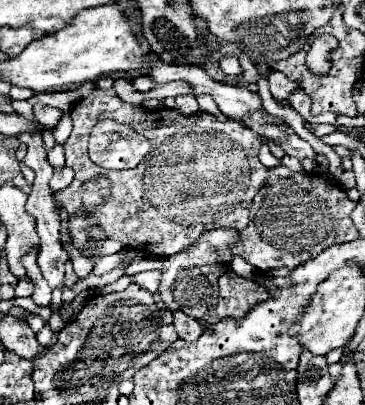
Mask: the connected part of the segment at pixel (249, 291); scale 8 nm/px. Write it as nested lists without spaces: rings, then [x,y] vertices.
[[[228,271],[220,277],[218,291],[218,303],[208,309],[200,323],[214,325],[226,317],[244,317],[256,303],[268,299],[268,291],[264,285],[252,279],[244,279],[234,271]]]

